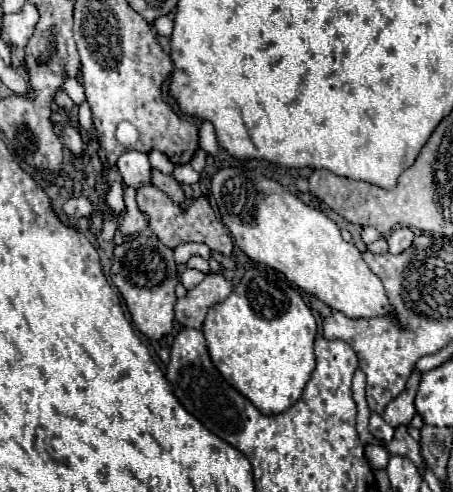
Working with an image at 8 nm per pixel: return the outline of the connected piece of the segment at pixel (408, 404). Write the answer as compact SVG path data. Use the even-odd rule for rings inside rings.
M412 372L412 376L408 378L408 384L406 384L406 390L396 396L384 410L382 418L386 424L390 426L400 426L400 424L410 424L412 416L416 414L416 408L414 408L414 396L416 396L416 388L418 388L418 382L420 382L420 372Z

